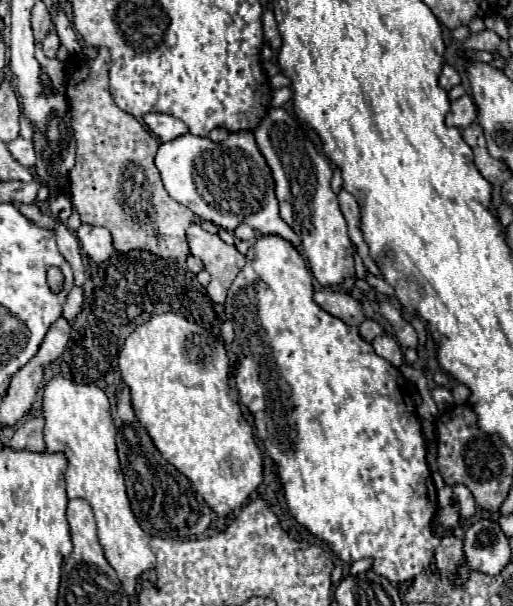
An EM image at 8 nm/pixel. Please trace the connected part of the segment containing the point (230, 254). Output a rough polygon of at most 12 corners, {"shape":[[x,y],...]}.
{"shape":[[198,224],[190,252],[212,276],[210,300],[222,304],[246,256]]}

